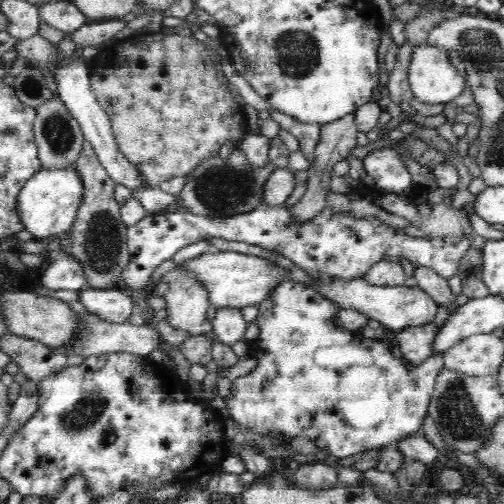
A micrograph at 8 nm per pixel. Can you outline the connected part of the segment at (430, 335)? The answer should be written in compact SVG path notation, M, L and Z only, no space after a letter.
M433 321L426 326L404 328L403 331L395 332L397 346L413 368L431 361L432 345L438 332L439 328Z

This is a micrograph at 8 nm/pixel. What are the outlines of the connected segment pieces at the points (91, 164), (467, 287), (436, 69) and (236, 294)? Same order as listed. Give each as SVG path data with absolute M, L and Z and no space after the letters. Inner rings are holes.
M84 140L84 148L74 165L82 179L84 194L76 221L70 228L73 238L71 256L79 258L83 264L83 271L87 275L85 288L119 288L120 276L124 276L124 270L130 265L131 256L127 244L127 227L122 221L120 206L114 196L115 183L87 140Z
M473 246L460 262L461 298L474 299L490 296L491 292L482 280L484 261L482 261L482 250Z
M428 44L414 49L408 78L415 98L428 104L450 102L466 88L466 79L450 63L447 51Z
M213 250L208 254L186 260L182 265L198 275L198 279L206 285L210 293L210 302L217 309L229 306L230 308L240 308L257 305L258 303L272 298L274 290L291 280L281 267L276 264L259 258L258 256L248 256L238 252L220 252Z

